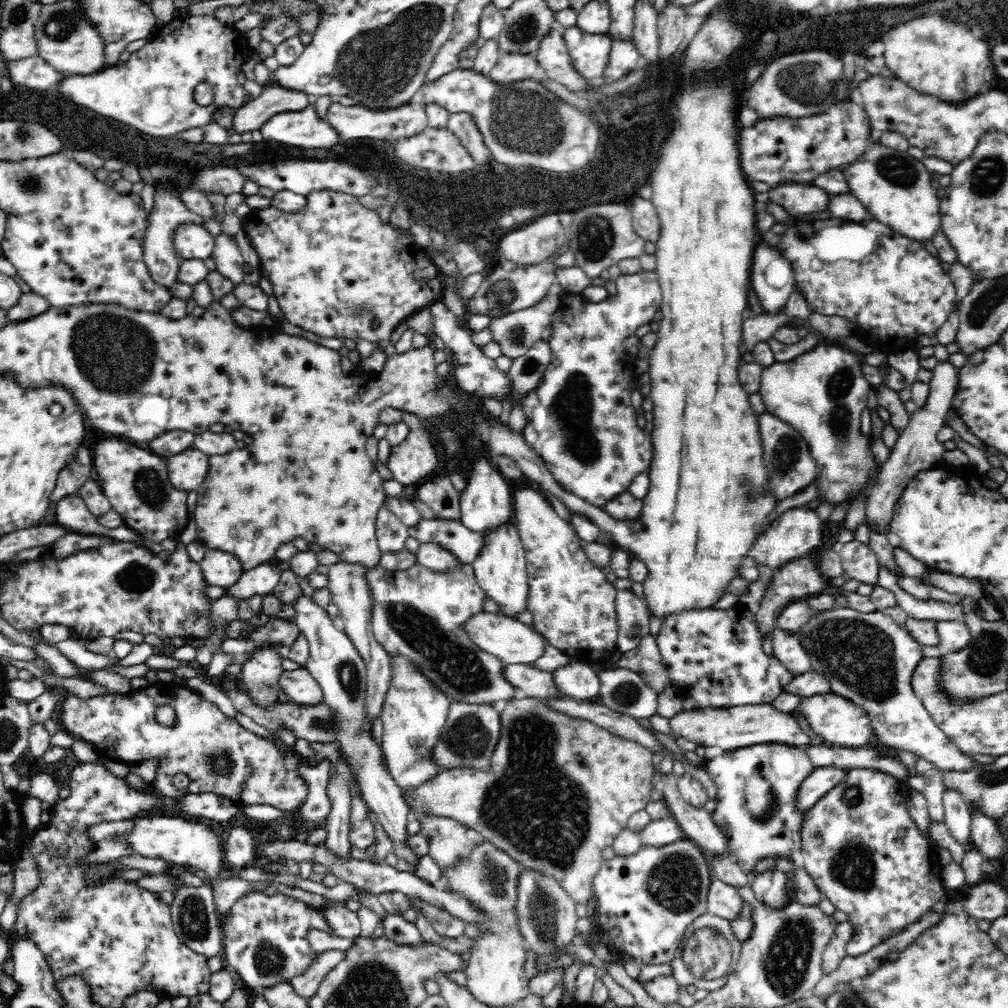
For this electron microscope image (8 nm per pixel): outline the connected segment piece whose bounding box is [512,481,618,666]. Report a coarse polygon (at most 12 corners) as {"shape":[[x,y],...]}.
{"shape":[[535,485],[513,488],[532,627],[615,658],[617,590]]}

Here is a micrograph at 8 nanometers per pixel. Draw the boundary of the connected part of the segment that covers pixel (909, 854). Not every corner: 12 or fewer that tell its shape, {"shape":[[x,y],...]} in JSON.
{"shape":[[854,768],[798,862],[858,956],[947,901],[908,790]]}

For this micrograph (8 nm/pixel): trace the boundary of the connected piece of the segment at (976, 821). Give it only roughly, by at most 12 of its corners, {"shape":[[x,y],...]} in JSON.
{"shape":[[972,816],[971,844],[985,861],[1004,854],[1005,834]]}

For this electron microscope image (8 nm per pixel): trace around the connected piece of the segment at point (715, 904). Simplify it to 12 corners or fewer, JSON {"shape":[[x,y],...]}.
{"shape":[[711,876],[708,913],[730,920],[743,898],[735,886]]}

